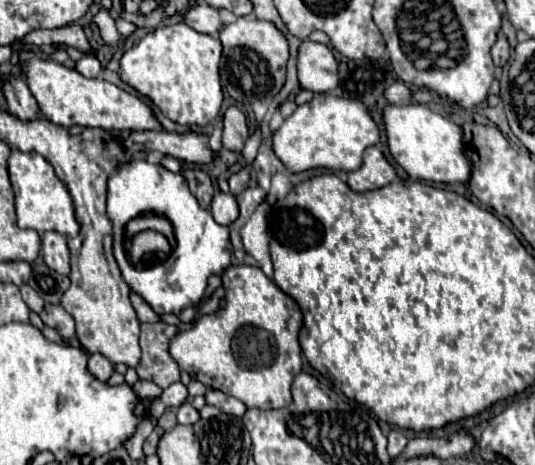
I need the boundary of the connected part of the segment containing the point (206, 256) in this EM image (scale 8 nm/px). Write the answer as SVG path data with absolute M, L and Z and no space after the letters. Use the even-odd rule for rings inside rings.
M133 160L119 166L107 184L107 216L113 222L113 252L125 282L157 314L179 314L183 308L199 302L207 288L207 278L211 274L223 274L223 270L231 264L229 228L217 224L211 212L199 206L181 174L173 174L159 164ZM145 212L165 216L175 226L177 244L167 258L157 256L157 262L145 260L145 264L133 264L127 248L123 246L123 228L129 220Z

